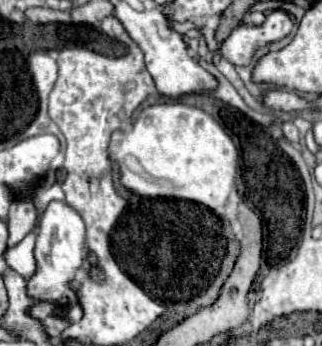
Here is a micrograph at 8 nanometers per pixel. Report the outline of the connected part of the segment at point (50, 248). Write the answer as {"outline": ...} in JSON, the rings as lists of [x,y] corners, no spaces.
{"outline":[[[50,202],[40,218],[40,230],[36,236],[36,274],[28,280],[28,296],[36,300],[50,300],[56,304],[72,306],[76,292],[70,290],[70,280],[82,268],[86,254],[86,230],[80,214],[68,202]]]}

